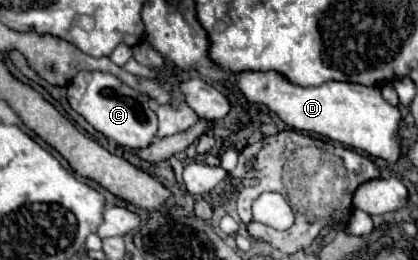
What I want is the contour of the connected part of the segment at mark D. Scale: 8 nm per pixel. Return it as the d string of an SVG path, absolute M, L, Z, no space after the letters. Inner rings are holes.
M241 72L237 88L249 102L269 106L273 112L279 114L279 118L285 124L289 124L295 130L327 136L345 144L347 148L363 150L387 162L399 162L401 158L401 112L397 106L391 106L383 100L379 88L347 82L325 82L317 88L303 88L287 82L277 72Z

